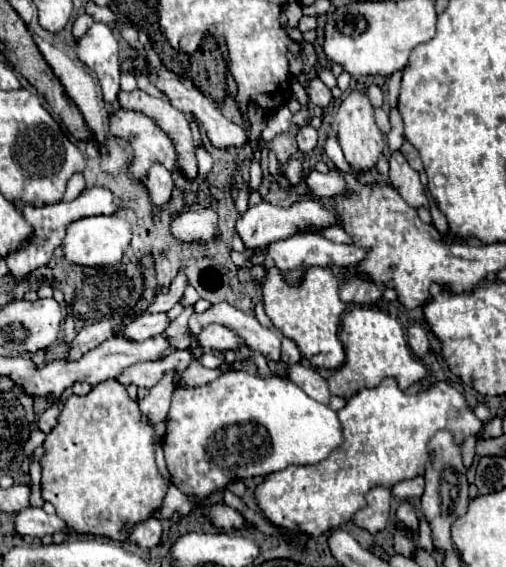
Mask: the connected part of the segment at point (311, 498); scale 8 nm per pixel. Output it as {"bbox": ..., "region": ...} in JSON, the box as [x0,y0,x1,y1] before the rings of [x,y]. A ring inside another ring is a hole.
{"bbox":[254,378,480,536],"region":[[[392,378],[380,386],[356,392],[338,418],[344,432],[344,442],[328,454],[326,460],[312,466],[288,466],[272,472],[254,488],[254,498],[264,516],[286,530],[300,530],[310,536],[322,536],[352,520],[366,506],[366,492],[372,486],[388,486],[424,474],[428,460],[428,440],[438,430],[452,430],[458,442],[480,432],[480,420],[466,404],[464,396],[446,382],[418,392],[404,394]]]}

